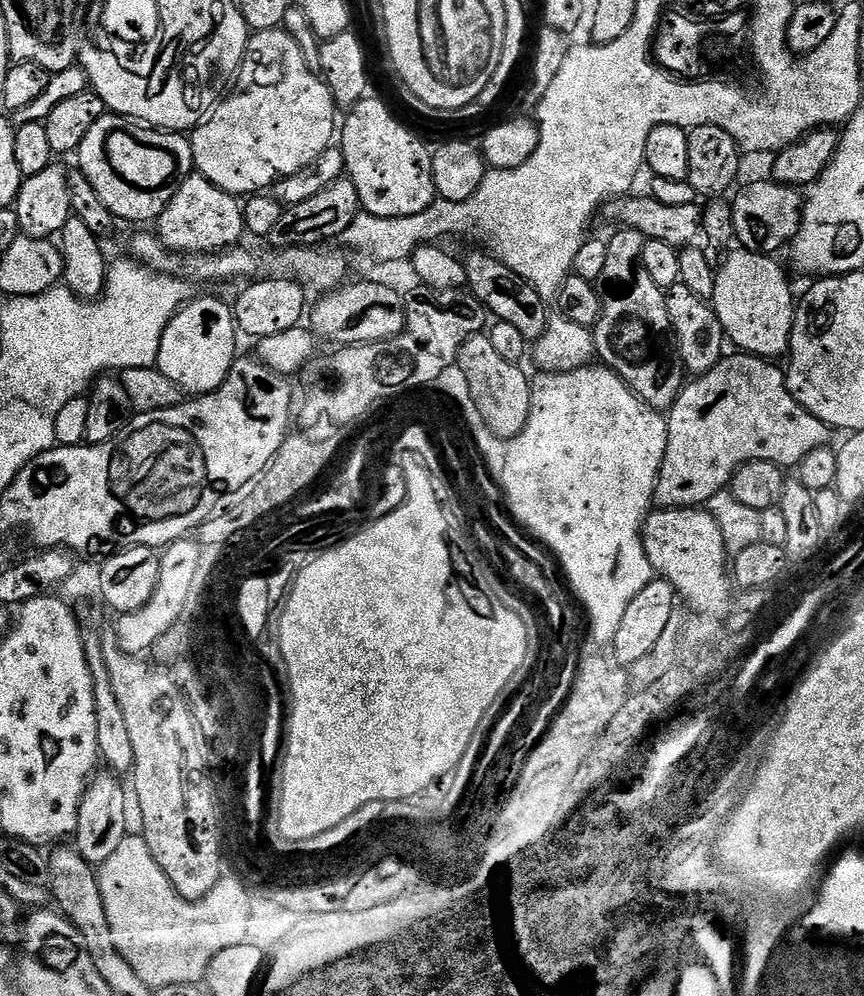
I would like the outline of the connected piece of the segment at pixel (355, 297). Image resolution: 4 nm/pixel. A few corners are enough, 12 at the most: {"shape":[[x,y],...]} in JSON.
{"shape":[[345,282],[311,305],[310,328],[333,345],[404,331],[405,297]]}

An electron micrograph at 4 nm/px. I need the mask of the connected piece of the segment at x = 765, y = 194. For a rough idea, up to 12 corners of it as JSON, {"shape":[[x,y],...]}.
{"shape":[[771,178],[731,201],[746,252],[776,254],[800,229],[805,197]]}

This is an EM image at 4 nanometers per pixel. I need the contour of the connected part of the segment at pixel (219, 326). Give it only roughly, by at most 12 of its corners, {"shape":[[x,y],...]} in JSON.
{"shape":[[197,295],[166,326],[155,367],[189,397],[238,359],[233,309]]}

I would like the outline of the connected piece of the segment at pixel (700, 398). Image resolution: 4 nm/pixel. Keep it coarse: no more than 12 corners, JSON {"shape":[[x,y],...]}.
{"shape":[[725,355],[667,409],[662,508],[829,443],[771,359]]}

